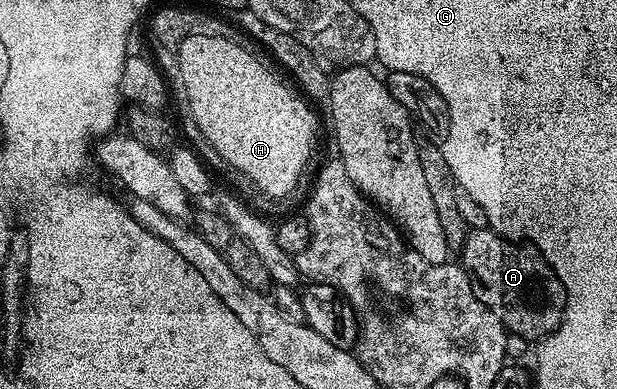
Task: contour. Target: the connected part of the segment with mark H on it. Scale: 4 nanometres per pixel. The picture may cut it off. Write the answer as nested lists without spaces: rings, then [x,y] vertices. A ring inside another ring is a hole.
[[[196,34],[187,36],[179,44],[181,59],[177,62],[177,74],[181,77],[181,90],[189,105],[189,114],[198,132],[209,141],[210,148],[231,169],[238,170],[247,181],[253,182],[255,189],[262,190],[267,197],[285,198],[296,188],[317,146],[314,107],[296,89],[293,91],[291,87],[284,86],[259,59],[253,58],[251,51],[244,50],[237,42],[229,41],[228,37]]]

